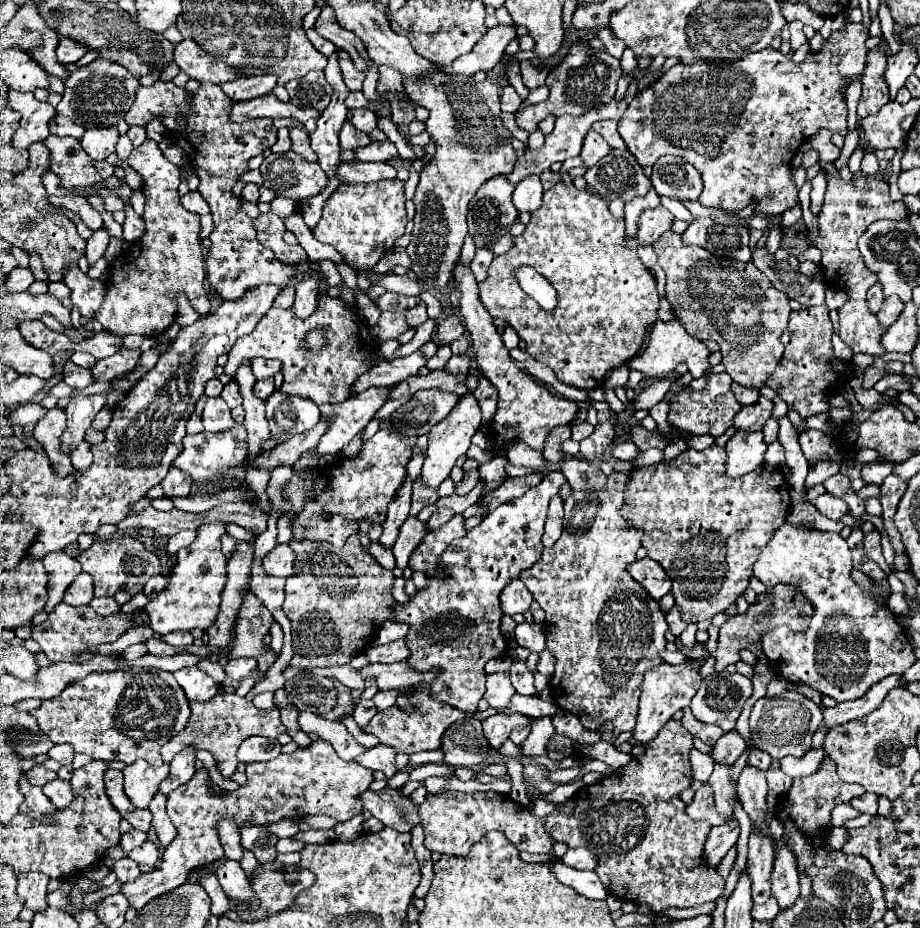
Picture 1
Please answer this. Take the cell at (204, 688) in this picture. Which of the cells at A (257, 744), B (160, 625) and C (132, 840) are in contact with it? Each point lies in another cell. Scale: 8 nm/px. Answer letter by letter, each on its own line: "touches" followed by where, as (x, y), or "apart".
A: apart
B: apart
C: apart

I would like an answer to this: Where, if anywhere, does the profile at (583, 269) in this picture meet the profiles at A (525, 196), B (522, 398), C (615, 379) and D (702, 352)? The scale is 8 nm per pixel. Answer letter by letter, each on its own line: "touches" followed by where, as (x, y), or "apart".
A: touches (542, 203)
B: touches (482, 302)
C: touches (611, 370)
D: touches (636, 355)

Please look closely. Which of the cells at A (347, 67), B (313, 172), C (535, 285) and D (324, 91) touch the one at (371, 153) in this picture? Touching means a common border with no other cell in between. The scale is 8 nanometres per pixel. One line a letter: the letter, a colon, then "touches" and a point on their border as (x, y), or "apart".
A: apart
B: apart
C: apart
D: apart

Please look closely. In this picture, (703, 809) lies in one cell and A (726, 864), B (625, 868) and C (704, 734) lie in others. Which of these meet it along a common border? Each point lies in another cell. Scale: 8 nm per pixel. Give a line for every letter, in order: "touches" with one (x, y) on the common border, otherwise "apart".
A: apart
B: touches (694, 818)
C: apart

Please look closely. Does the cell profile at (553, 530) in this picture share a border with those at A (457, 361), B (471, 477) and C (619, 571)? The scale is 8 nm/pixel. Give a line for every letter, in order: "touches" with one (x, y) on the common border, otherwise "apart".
A: apart
B: apart
C: touches (561, 527)

